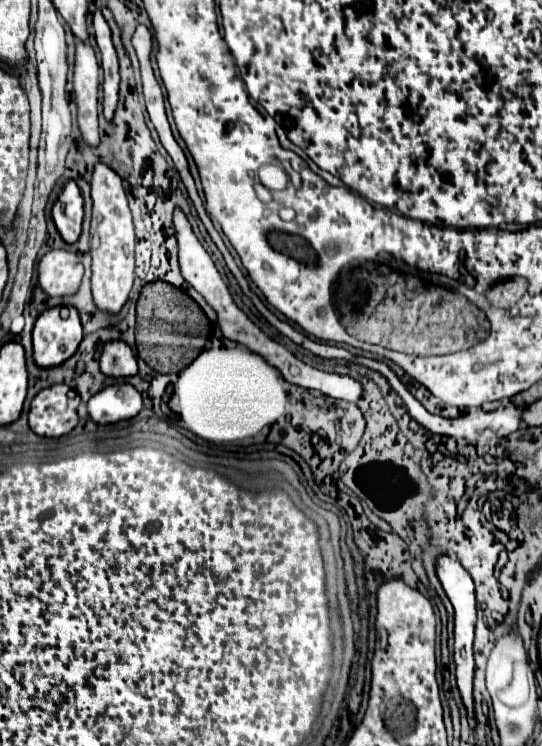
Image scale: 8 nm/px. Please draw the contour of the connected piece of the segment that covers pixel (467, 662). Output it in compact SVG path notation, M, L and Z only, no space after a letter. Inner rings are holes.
M438 555L436 559L436 575L452 601L454 607L454 661L456 661L456 679L458 679L458 689L462 695L462 701L468 709L470 719L474 719L474 709L472 709L472 679L474 679L474 651L472 651L472 641L474 641L474 625L476 625L476 597L474 597L474 581L470 573L462 567L458 559L452 555Z

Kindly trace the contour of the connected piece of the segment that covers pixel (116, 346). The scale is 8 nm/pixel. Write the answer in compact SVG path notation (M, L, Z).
M114 341L104 345L104 353L100 357L100 369L104 375L120 379L136 375L138 363L132 349L124 341Z

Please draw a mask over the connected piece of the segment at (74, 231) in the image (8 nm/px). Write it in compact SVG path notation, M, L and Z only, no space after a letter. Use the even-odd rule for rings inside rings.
M68 181L62 189L54 209L52 209L54 223L62 235L62 239L72 245L80 237L82 219L84 219L84 201L78 185L74 181Z

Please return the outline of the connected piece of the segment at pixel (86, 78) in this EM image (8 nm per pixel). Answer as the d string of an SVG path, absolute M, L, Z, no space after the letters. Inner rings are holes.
M76 41L76 65L72 75L74 101L78 107L78 127L90 147L100 145L98 131L98 77L100 65L88 43Z

